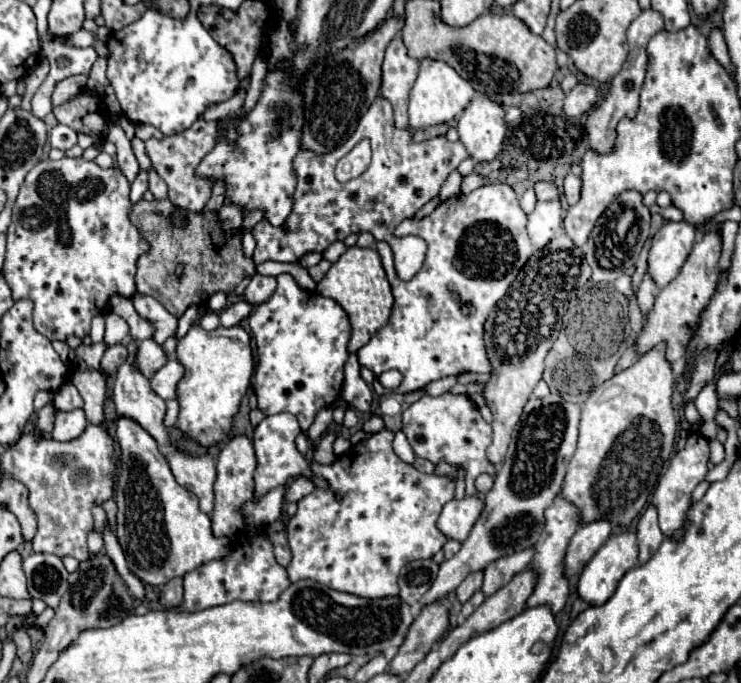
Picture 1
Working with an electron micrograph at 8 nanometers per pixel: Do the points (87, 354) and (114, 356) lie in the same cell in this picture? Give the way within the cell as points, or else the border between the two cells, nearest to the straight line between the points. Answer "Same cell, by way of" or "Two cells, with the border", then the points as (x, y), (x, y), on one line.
Two cells, with the border (104, 373), (103, 368), (101, 367), (101, 359), (103, 358), (103, 355), (105, 354), (105, 351), (107, 350), (108, 346)

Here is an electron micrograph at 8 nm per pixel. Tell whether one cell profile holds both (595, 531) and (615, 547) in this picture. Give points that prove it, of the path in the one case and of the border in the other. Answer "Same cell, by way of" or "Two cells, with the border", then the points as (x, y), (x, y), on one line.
Two cells, with the border (580, 575), (585, 565), (616, 531)

